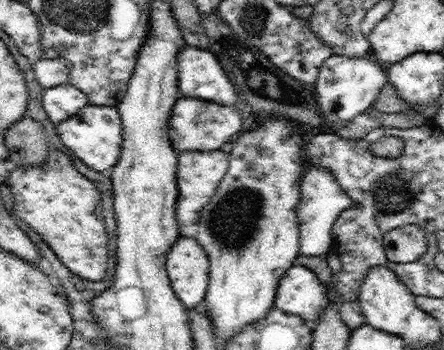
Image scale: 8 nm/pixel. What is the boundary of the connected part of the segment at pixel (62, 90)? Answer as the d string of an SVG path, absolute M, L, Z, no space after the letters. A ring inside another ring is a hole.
M68 82L44 88L43 99L41 99L49 120L55 125L72 117L89 102L87 94Z

